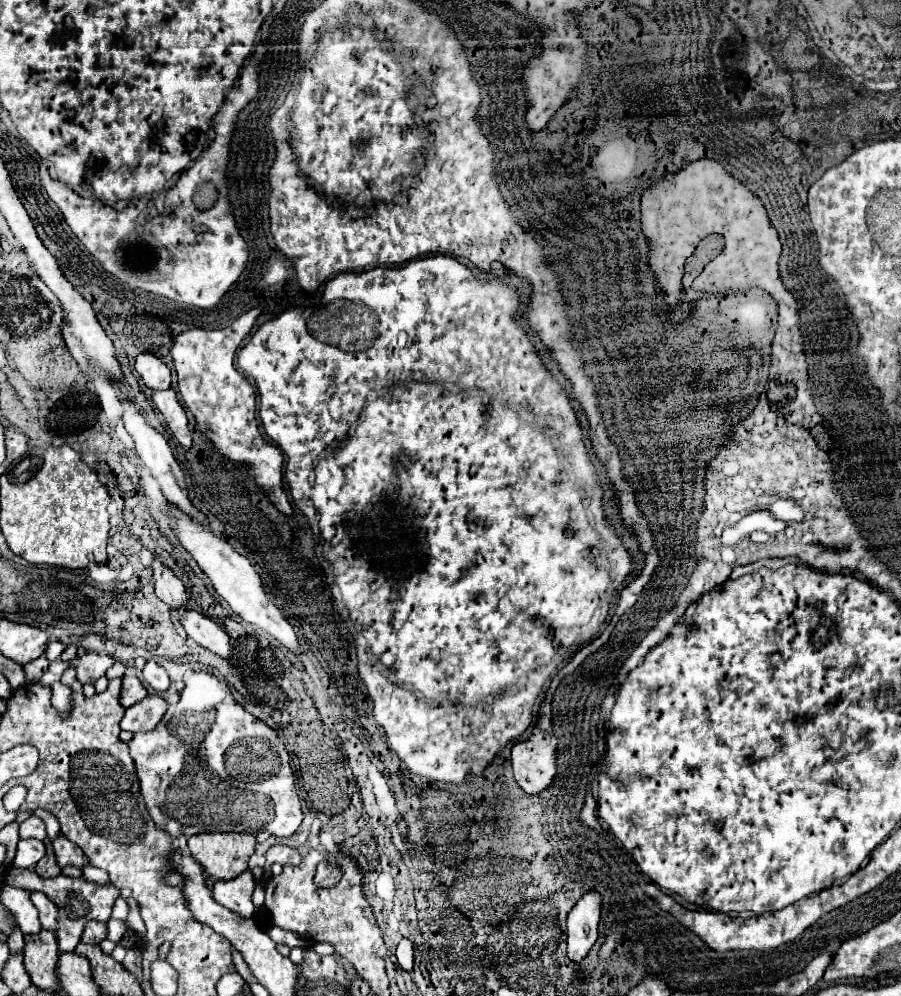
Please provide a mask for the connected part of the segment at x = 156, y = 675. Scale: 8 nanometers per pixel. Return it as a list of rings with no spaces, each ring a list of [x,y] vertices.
[[[150,659],[142,671],[142,677],[144,677],[144,683],[156,691],[156,693],[162,693],[170,687],[170,679],[168,679],[168,673],[164,671],[162,665],[158,665],[154,659]]]

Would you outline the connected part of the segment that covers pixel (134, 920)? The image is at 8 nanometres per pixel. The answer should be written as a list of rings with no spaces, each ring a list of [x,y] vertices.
[[[130,897],[130,899],[126,899],[128,901],[128,905],[130,905],[130,913],[128,913],[128,919],[126,919],[126,923],[128,923],[128,927],[132,927],[136,933],[140,933],[140,937],[144,937],[144,923],[142,923],[142,917],[140,917],[140,907],[136,905],[136,901]]]

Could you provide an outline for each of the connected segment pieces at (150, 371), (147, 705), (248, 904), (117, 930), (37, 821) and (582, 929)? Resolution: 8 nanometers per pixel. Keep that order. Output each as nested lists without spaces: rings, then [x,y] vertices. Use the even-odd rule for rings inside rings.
[[[140,353],[134,369],[150,389],[170,389],[170,369],[152,353]]]
[[[148,695],[144,701],[126,709],[122,717],[122,729],[132,733],[152,731],[166,713],[166,707],[168,705],[160,695]]]
[[[250,869],[230,881],[216,881],[212,887],[212,897],[226,909],[238,913],[240,917],[252,917],[254,914],[256,907],[252,903],[252,893],[254,877]]]
[[[110,919],[110,921],[108,921],[108,939],[110,939],[110,941],[120,943],[120,939],[124,937],[124,933],[126,933],[124,921],[116,921],[116,919]]]
[[[30,817],[24,823],[20,823],[20,839],[46,839],[46,829],[40,817]]]
[[[597,891],[586,893],[568,915],[568,957],[580,963],[598,939],[601,897]]]

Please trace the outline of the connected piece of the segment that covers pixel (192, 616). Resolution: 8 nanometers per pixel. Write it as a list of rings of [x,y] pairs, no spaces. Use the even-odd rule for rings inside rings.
[[[188,609],[188,613],[180,613],[182,615],[182,625],[186,629],[186,633],[204,649],[216,653],[218,657],[228,659],[230,655],[230,635],[216,625],[212,619]]]

